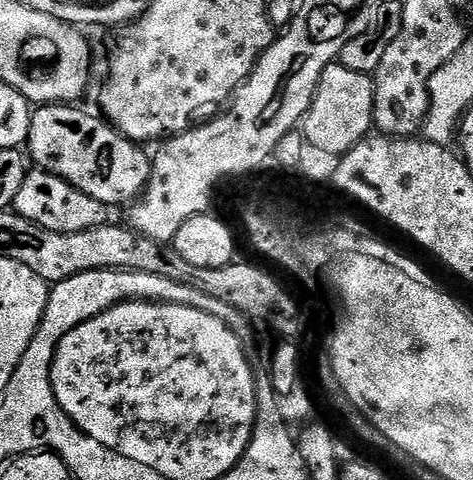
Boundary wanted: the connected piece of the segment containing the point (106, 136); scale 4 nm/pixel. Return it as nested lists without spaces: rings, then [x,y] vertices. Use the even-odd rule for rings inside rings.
[[[44,104],[32,111],[25,152],[34,167],[69,182],[77,190],[89,194],[89,198],[97,198],[97,202],[108,206],[134,204],[147,189],[151,177],[152,157],[146,156],[143,153],[146,151],[140,145],[121,135],[102,115],[94,116],[91,112],[82,112],[79,106],[71,104]]]

